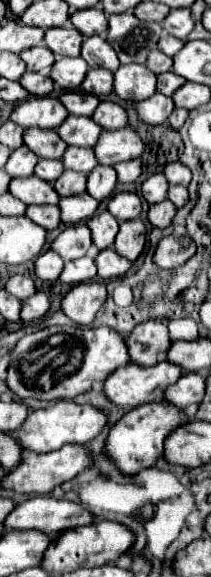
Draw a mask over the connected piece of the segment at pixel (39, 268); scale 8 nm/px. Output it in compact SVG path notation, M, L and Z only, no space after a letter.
M47 249L41 253L41 257L37 257L35 273L37 273L37 277L41 277L45 281L57 281L63 265L65 265L65 261L61 261L61 257L57 257L57 253L53 253L53 249Z

